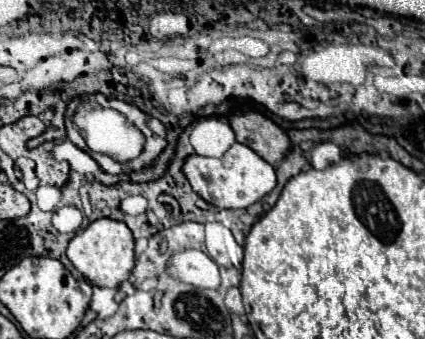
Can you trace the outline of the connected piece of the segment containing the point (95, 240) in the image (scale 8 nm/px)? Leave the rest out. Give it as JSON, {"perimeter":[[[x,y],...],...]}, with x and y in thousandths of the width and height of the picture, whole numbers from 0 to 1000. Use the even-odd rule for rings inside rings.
{"perimeter":[[[233,643],[214,655],[200,678],[186,678],[158,726],[158,761],[167,779],[195,808],[200,826],[233,850],[280,850],[294,826],[304,826],[308,796],[318,785],[313,755],[313,696],[308,678],[289,655],[271,655],[261,643]]]}

